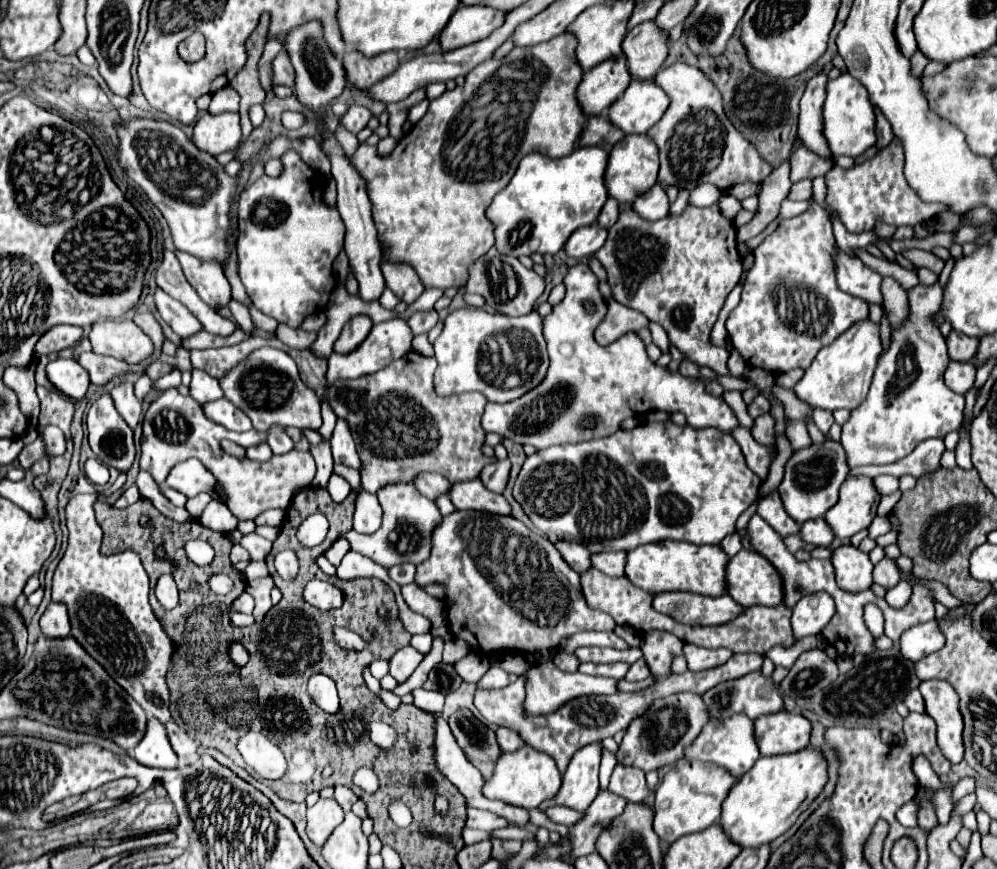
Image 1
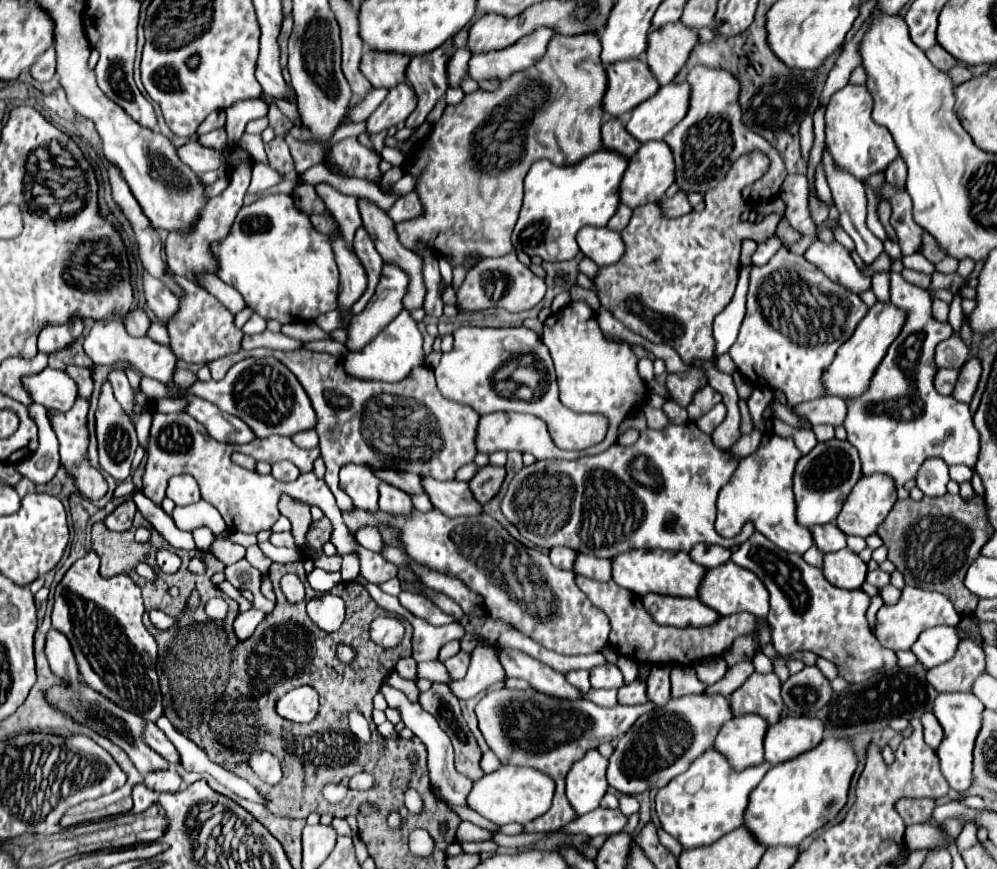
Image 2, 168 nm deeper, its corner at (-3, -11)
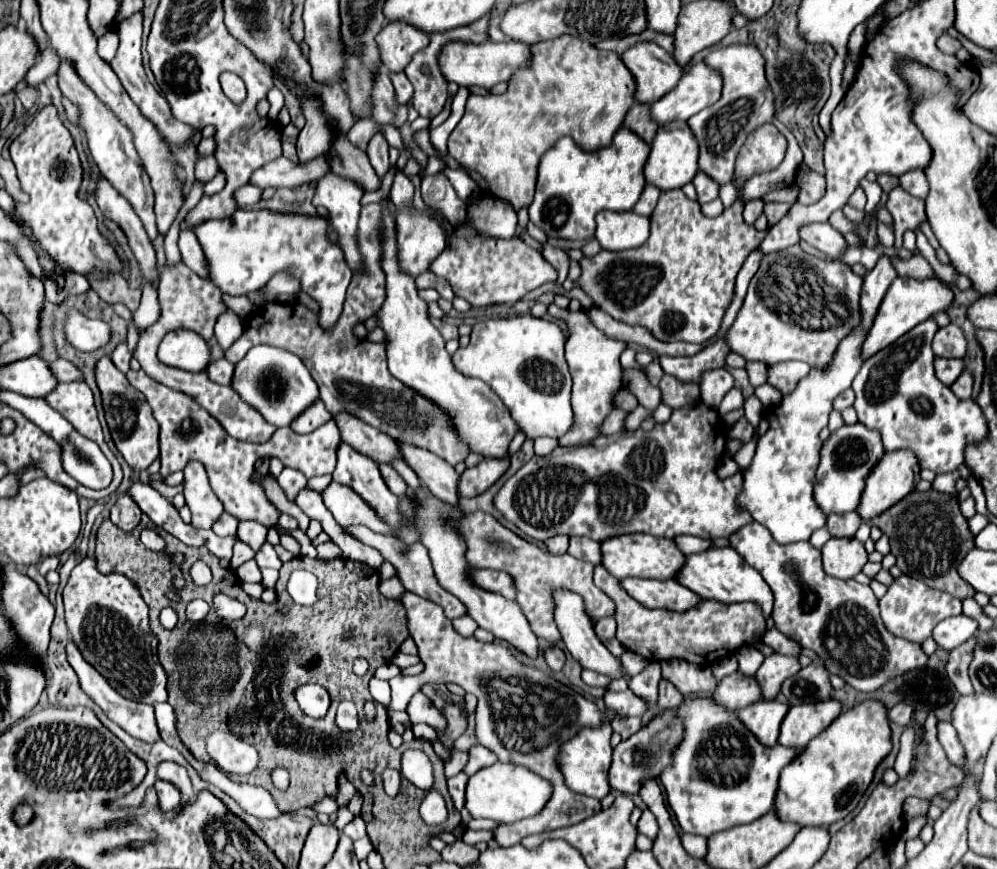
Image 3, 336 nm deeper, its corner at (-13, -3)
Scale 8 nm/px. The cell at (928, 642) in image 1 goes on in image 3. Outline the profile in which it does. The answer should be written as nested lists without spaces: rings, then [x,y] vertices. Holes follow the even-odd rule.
[[[956,615],[956,617],[948,617],[944,621],[940,621],[932,633],[932,637],[936,639],[936,643],[950,651],[958,645],[962,645],[966,639],[970,639],[974,633],[978,631],[978,623],[972,617]]]

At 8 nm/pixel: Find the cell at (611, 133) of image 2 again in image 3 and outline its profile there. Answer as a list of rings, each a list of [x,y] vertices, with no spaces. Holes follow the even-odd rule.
[[[634,103],[624,119],[624,127],[638,133],[646,143],[652,143],[658,123],[650,117],[650,105],[646,103]]]

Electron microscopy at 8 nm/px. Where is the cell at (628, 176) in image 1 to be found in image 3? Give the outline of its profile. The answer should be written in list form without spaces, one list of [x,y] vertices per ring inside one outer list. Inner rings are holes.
[[[688,123],[660,125],[656,139],[652,143],[652,151],[646,161],[644,173],[646,173],[646,181],[650,185],[660,187],[662,191],[684,187],[688,181],[694,179],[694,175],[698,173],[698,143],[696,143],[696,137],[694,137],[692,129],[688,127]]]

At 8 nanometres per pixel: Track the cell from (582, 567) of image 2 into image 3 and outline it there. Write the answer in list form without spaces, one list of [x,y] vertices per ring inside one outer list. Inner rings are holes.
[[[570,537],[568,555],[588,561],[592,565],[600,565],[600,543],[588,537]]]

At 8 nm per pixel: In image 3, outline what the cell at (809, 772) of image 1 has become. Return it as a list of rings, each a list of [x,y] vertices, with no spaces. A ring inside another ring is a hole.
[[[866,699],[836,717],[808,747],[796,763],[784,767],[780,791],[776,793],[776,813],[782,821],[814,827],[828,827],[856,809],[864,791],[872,783],[876,767],[892,751],[892,731],[888,709],[876,699]]]

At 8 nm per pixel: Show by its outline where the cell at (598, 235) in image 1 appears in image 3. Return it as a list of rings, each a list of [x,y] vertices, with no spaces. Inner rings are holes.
[[[600,211],[596,215],[596,239],[602,249],[624,251],[640,247],[650,235],[648,217],[636,215],[634,211]]]

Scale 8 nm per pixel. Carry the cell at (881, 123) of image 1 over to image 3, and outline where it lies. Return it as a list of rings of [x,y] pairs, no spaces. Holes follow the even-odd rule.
[[[910,171],[908,175],[900,177],[900,185],[904,191],[908,191],[914,197],[920,197],[920,199],[928,197],[928,181],[922,171]]]

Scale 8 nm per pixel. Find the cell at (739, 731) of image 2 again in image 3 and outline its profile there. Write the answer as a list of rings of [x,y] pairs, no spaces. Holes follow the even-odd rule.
[[[758,701],[752,703],[744,709],[738,711],[740,721],[760,739],[760,743],[772,747],[778,743],[778,733],[780,733],[780,723],[788,713],[786,703],[778,701]]]

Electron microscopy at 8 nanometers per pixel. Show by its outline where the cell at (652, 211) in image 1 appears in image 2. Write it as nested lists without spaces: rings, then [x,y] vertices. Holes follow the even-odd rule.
[[[678,191],[674,197],[664,197],[662,201],[658,201],[658,207],[662,209],[662,215],[668,219],[676,219],[676,217],[682,217],[692,211],[684,191]]]

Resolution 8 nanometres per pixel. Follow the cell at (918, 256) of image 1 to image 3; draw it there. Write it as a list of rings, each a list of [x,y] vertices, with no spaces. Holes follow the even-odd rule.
[[[912,255],[910,259],[892,259],[892,267],[900,277],[914,277],[914,279],[926,279],[932,277],[934,271],[928,265],[928,261],[922,255]]]

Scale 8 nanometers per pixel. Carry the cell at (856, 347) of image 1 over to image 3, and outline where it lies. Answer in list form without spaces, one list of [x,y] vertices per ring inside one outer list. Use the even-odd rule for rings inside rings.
[[[896,277],[878,309],[872,331],[868,333],[868,339],[864,343],[864,357],[872,357],[876,351],[888,347],[890,343],[894,343],[898,337],[908,333],[918,323],[930,319],[938,311],[946,311],[952,301],[954,301],[954,291],[946,283],[942,283],[938,277],[928,277],[928,279]]]

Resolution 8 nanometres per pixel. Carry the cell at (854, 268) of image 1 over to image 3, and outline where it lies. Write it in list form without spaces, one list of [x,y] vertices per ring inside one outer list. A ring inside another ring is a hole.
[[[810,223],[800,227],[800,239],[814,245],[832,259],[838,259],[838,253],[846,247],[842,233],[838,233],[830,223]]]

